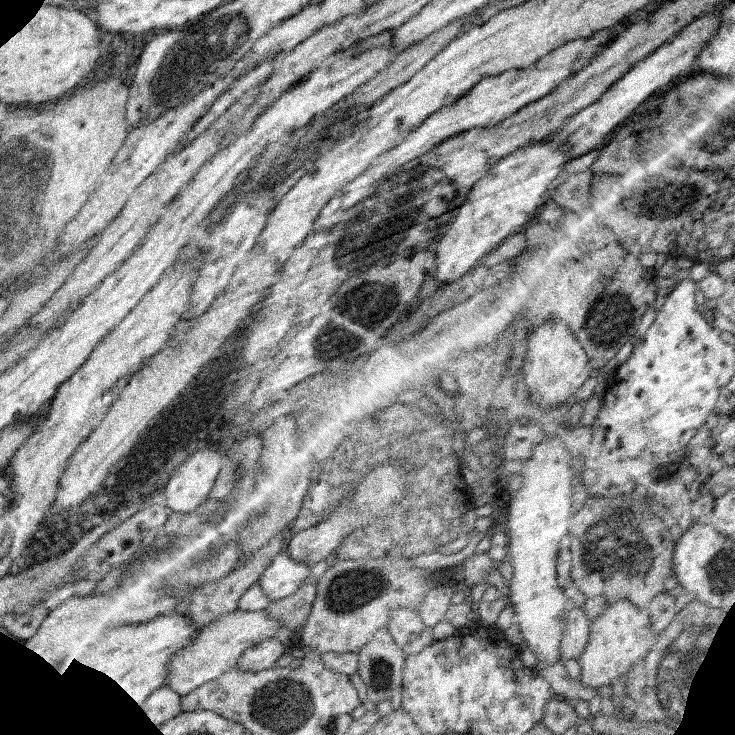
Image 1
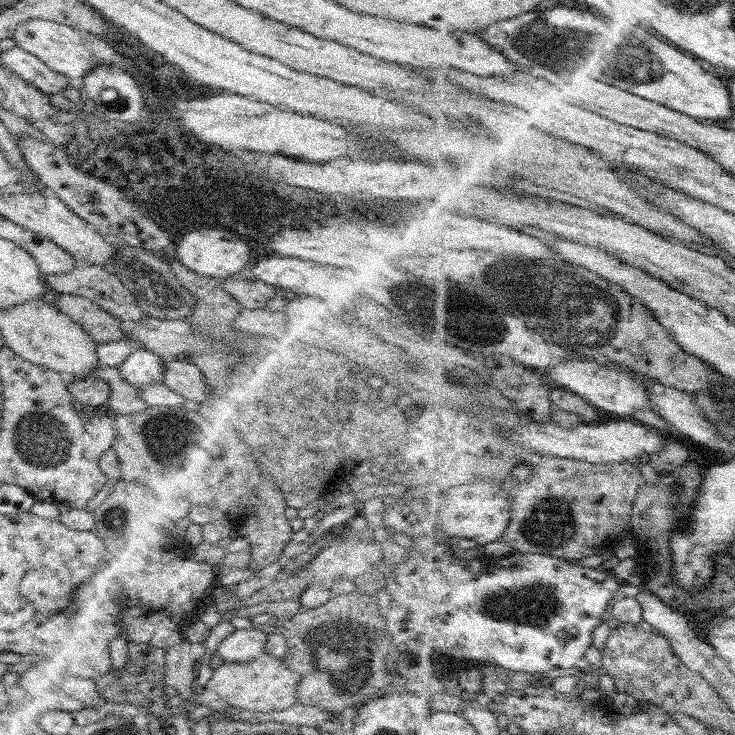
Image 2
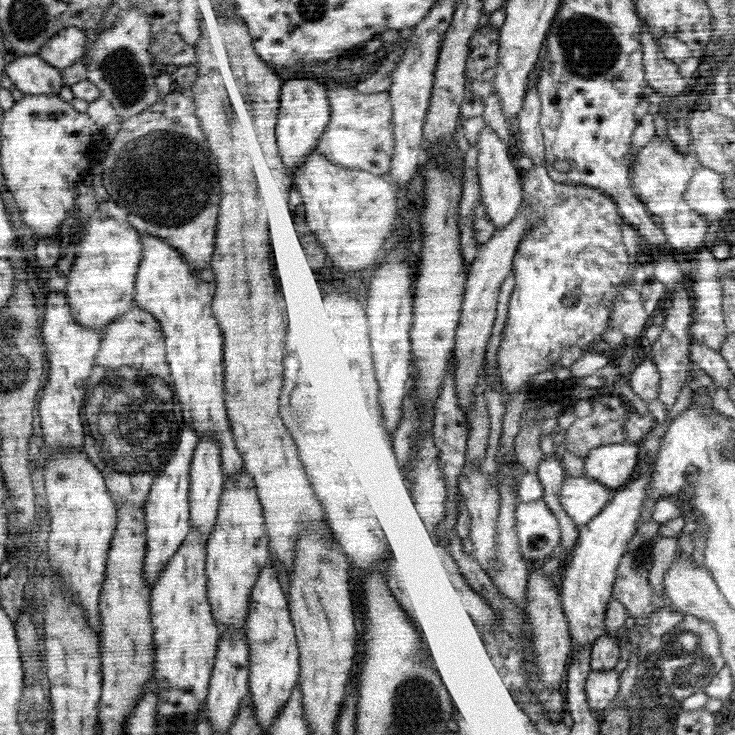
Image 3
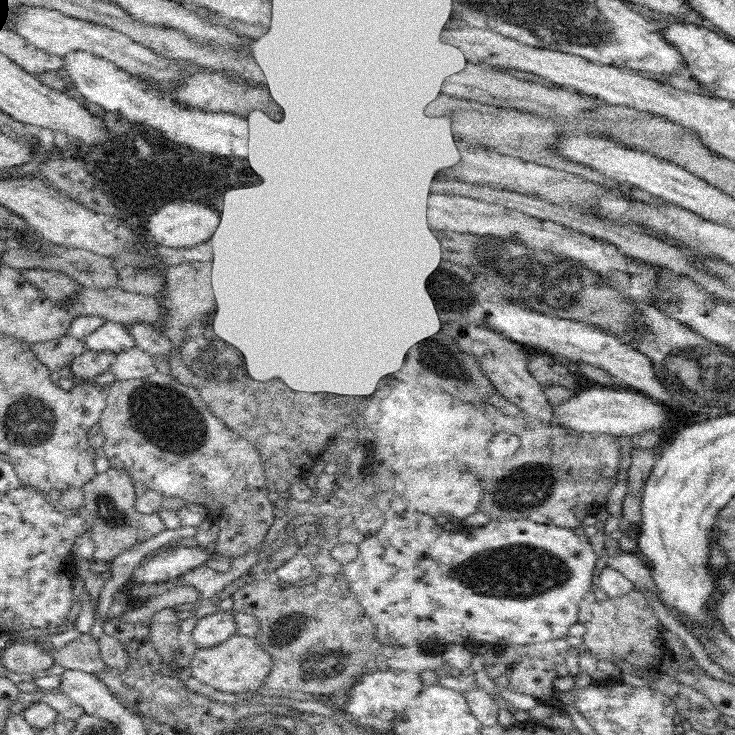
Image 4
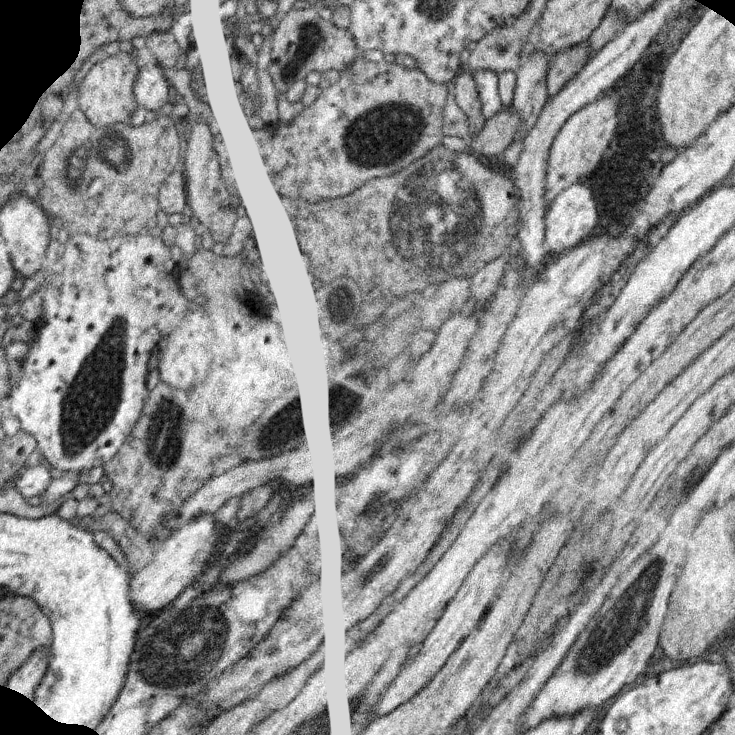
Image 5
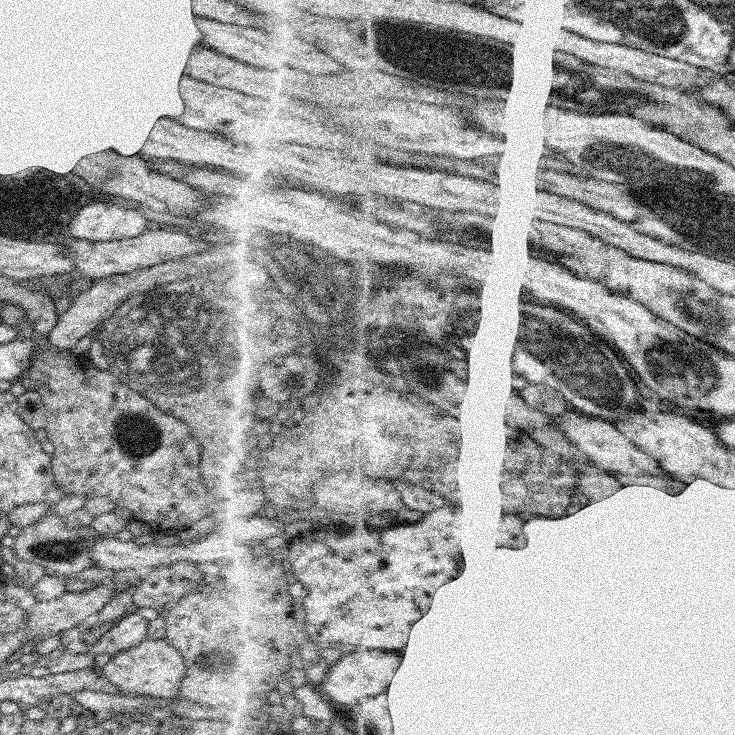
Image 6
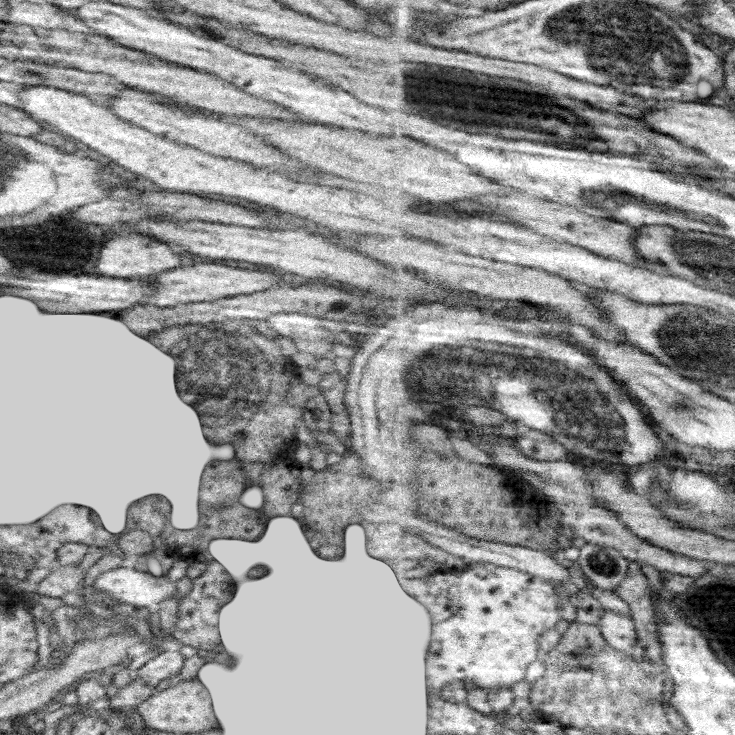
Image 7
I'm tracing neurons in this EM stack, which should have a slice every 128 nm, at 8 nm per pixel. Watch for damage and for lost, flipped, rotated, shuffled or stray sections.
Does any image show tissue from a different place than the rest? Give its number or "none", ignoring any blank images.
3

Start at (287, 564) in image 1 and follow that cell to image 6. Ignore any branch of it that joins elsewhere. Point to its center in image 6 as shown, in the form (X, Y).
(4, 363)

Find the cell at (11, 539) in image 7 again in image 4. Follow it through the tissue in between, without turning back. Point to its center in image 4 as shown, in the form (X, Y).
(25, 419)

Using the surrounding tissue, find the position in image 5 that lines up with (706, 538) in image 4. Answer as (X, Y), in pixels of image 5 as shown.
(31, 586)

